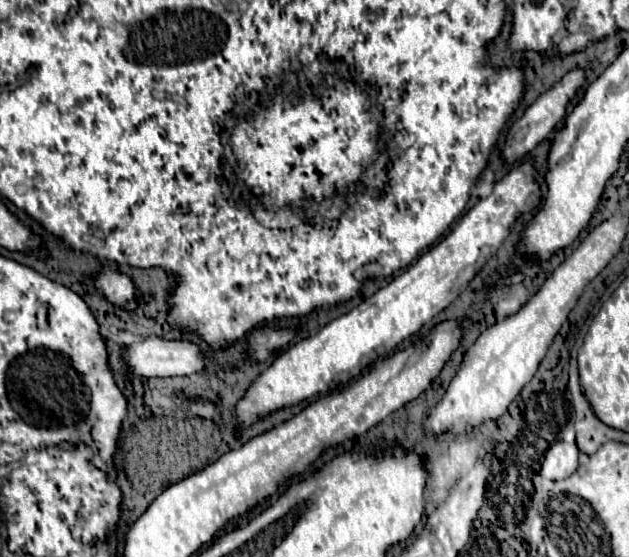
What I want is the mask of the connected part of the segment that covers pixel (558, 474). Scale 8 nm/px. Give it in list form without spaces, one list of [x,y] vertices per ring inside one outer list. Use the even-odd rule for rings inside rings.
[[[557,441],[545,453],[545,461],[541,465],[541,475],[547,479],[565,479],[579,465],[579,447],[577,443]]]

